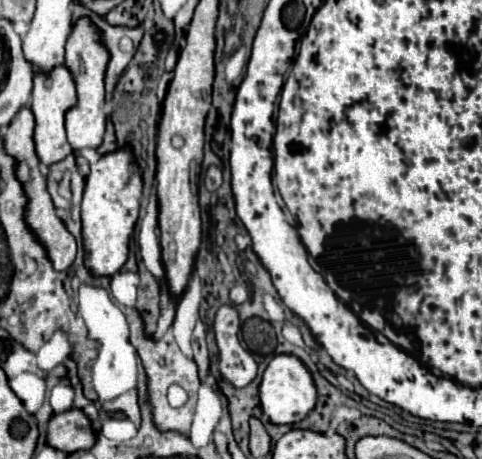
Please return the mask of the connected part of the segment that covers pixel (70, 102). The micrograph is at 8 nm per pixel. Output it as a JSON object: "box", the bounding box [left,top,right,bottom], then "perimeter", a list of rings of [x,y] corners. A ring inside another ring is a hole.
{"box":[32,65,78,165],"perimeter":[[[66,65],[62,67],[54,67],[54,71],[50,71],[50,75],[36,75],[34,77],[34,91],[32,91],[32,111],[36,117],[36,133],[34,133],[34,141],[36,141],[36,153],[38,159],[46,165],[52,165],[60,159],[64,159],[66,155],[72,153],[72,147],[66,139],[66,127],[64,127],[64,119],[66,119],[66,111],[70,107],[74,107],[74,103],[78,103],[78,95],[74,91],[74,79],[70,79],[70,71],[66,71]]]}

